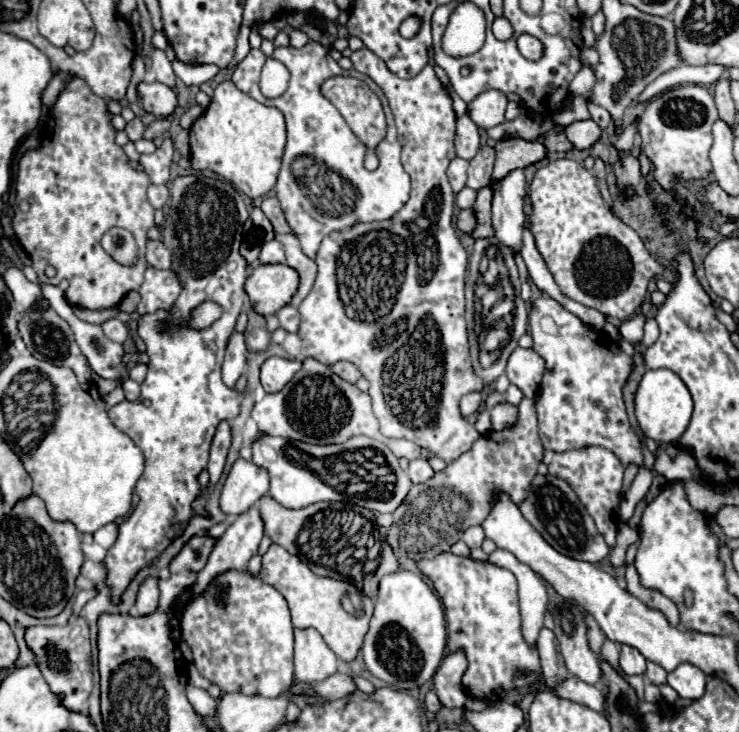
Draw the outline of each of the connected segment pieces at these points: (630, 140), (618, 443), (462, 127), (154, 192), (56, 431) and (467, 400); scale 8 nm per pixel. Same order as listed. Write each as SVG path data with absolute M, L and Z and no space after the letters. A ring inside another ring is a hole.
M636 118L630 126L626 126L626 128L622 130L622 134L618 136L618 140L616 140L616 144L614 144L614 148L616 148L618 152L628 152L628 150L632 150L632 144L634 144L634 136L636 136L636 126L638 126L638 122L640 122L640 118Z
M540 296L538 300L532 302L530 334L534 338L532 348L546 360L546 372L540 384L540 394L536 398L538 430L540 430L540 440L544 448L554 450L554 452L564 452L564 450L578 450L584 446L604 446L612 450L624 466L630 462L640 466L642 464L642 442L628 422L624 400L622 400L622 388L626 384L626 378L632 372L632 358L622 354L614 340L604 340L604 350L594 350L594 348L602 348L602 334L584 326L584 322L578 316L566 312L550 296ZM546 316L554 320L556 334L548 334L542 328L542 318Z
M468 114L460 116L456 122L456 138L454 138L454 146L456 146L456 154L464 160L470 160L476 156L478 148L480 148L480 134L476 124L468 118Z
M152 184L148 188L148 200L150 200L150 204L154 208L164 208L164 204L168 202L168 198L170 198L168 186L156 186L156 184Z
M38 362L36 370L46 374L56 390L56 420L36 448L20 448L14 438L12 446L34 480L32 492L46 502L48 514L94 534L108 522L128 516L132 490L144 470L142 450L112 424L96 386L80 386L70 368L50 362Z
M480 392L466 394L466 396L460 400L460 414L462 414L464 418L468 418L470 414L474 414L474 412L480 410L480 404L482 404L482 396L480 396Z

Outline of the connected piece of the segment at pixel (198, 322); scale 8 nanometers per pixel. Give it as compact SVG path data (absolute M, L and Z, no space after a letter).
M204 302L204 306L200 304L194 309L188 325L194 330L204 330L212 326L220 316L222 316L222 308L216 302Z

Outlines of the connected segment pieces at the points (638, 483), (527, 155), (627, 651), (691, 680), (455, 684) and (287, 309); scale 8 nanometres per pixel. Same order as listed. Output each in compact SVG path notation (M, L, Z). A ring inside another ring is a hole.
M640 466L630 490L624 494L624 500L620 504L620 518L622 520L628 520L632 514L634 514L634 508L636 504L646 496L650 484L652 484L652 478L654 478L654 472L646 466Z
M520 138L500 140L496 144L496 166L494 166L492 178L504 178L514 168L530 166L530 164L542 160L544 154L546 154L546 150L538 140L536 142L528 142L528 140L520 140Z
M622 646L622 650L620 650L620 668L628 676L644 674L644 670L646 670L646 658L636 648Z
M680 664L674 672L668 674L668 684L682 698L698 700L706 692L706 674L692 664Z
M454 652L448 654L442 664L438 666L436 674L434 674L434 688L438 694L438 700L444 708L462 708L466 702L466 694L464 694L464 686L460 682L464 670L466 670L468 662L464 658L464 654Z
M286 304L284 308L280 308L276 312L276 316L280 320L280 326L286 332L296 332L298 330L298 326L300 326L300 314L298 314L298 310L292 304Z

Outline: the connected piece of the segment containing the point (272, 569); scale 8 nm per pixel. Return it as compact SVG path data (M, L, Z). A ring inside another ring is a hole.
M272 544L268 552L262 556L262 568L260 568L260 580L276 588L284 600L288 602L290 614L292 614L292 624L294 628L316 628L326 644L332 648L332 652L344 660L352 662L362 646L364 634L368 632L368 622L372 618L374 604L368 596L364 596L356 586L334 580L334 578L324 578L316 576L306 562L302 562L298 556L290 554L286 548Z

